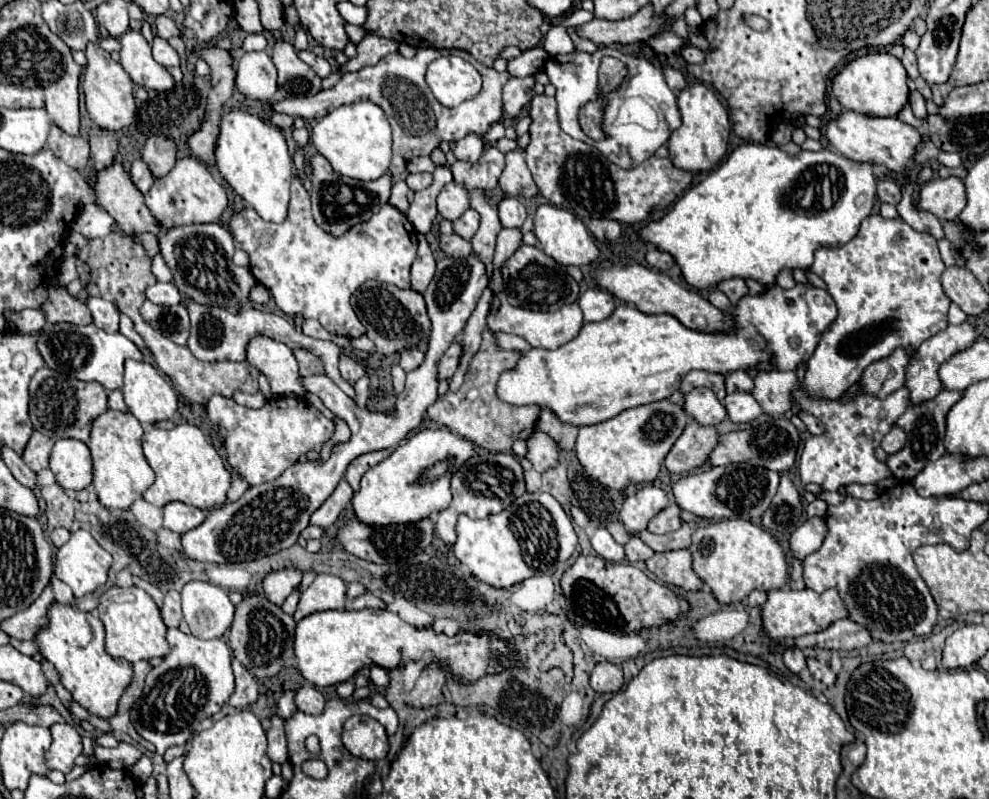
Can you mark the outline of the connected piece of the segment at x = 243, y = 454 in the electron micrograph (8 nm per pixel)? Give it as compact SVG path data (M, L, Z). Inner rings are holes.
M215 395L207 403L207 415L227 431L227 461L243 479L249 481L249 485L277 479L299 459L299 455L311 449L321 449L335 431L333 421L323 417L309 401L303 399L269 399L263 409L247 409L237 405L233 399Z

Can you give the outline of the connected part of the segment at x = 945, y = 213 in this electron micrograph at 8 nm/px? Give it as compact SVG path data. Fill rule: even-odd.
M935 177L921 185L919 209L931 211L939 221L957 219L967 205L965 183L959 177Z

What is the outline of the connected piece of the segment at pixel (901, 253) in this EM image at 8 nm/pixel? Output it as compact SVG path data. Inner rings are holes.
M871 215L861 223L859 233L843 247L819 249L811 271L827 283L827 291L837 305L837 319L823 333L813 357L807 361L803 385L807 393L815 397L841 397L847 387L857 383L861 373L875 361L891 355L897 347L919 347L921 341L941 333L947 323L947 309L951 305L949 297L941 289L941 273L945 265L941 261L937 239L929 233L915 231L901 217L885 219L881 215Z

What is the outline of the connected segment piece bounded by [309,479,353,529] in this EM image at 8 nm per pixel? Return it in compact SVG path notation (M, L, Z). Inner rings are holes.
M343 479L339 485L337 485L337 489L333 491L333 495L311 515L311 525L319 525L319 527L323 527L323 529L327 529L327 527L331 527L335 521L337 521L337 517L339 517L339 513L345 509L345 505L347 505L347 501L353 497L353 491L351 491L351 487L349 487L349 483Z

